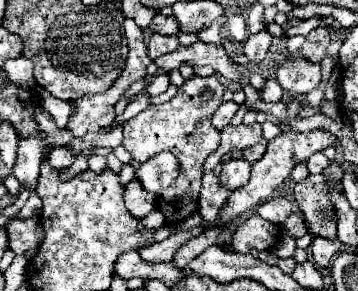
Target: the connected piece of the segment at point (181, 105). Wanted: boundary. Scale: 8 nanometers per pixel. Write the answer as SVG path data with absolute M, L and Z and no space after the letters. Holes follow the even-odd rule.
M216 76L188 78L176 92L170 102L148 106L146 110L138 112L132 120L124 124L124 142L122 146L132 154L136 162L146 162L150 156L170 150L180 162L180 174L176 182L164 190L156 200L156 208L164 214L166 224L174 226L176 222L186 220L198 208L198 194L200 194L200 180L202 180L202 164L204 160L218 148L220 144L220 130L216 130L210 122L212 112L222 104L224 86ZM204 90L210 90L214 96L210 102L202 98Z

